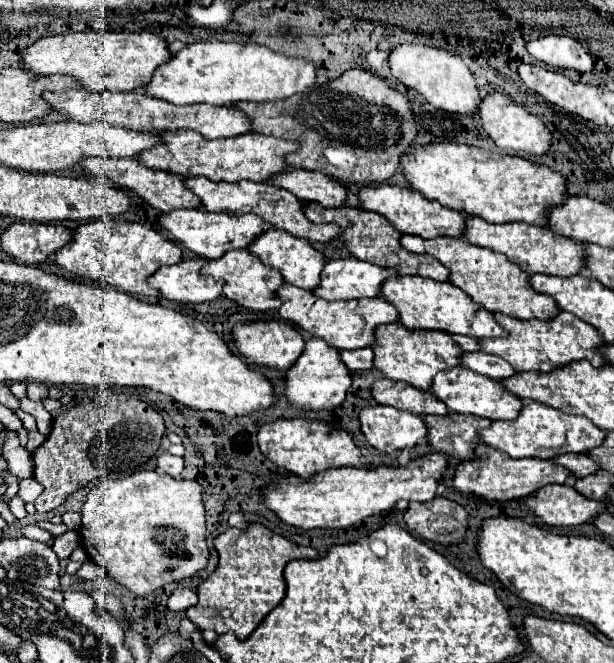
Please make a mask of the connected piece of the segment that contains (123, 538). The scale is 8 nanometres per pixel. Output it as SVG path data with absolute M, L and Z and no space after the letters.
M140 470L134 473L110 479L106 475L90 481L71 493L64 503L77 501L77 493L87 493L81 509L80 545L86 551L88 559L102 565L108 577L136 595L148 595L158 587L168 583L192 577L196 571L204 569L208 563L208 545L206 545L206 521L202 505L202 489L196 481L172 479L170 475L158 471Z

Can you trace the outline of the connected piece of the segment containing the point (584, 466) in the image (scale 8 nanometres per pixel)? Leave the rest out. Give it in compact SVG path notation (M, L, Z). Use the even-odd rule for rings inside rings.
M560 455L560 459L552 459L552 463L566 467L576 479L598 471L598 465L586 455Z

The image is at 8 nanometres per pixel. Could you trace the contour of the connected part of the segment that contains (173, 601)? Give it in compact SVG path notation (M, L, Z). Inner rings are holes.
M178 587L178 589L172 591L172 595L170 595L170 599L168 599L168 609L170 609L170 611L186 611L188 607L192 607L192 605L196 605L196 603L198 603L196 591Z

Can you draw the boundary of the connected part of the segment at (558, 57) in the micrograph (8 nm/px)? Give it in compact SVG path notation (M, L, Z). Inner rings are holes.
M540 37L526 43L526 49L534 59L552 69L572 69L578 73L590 73L594 69L590 53L572 37Z

